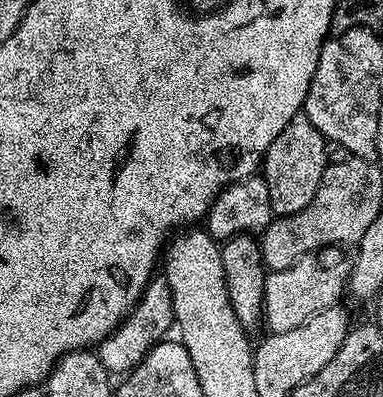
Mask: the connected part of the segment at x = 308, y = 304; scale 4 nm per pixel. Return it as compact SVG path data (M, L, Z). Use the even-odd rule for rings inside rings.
M341 246L320 247L317 251L300 257L288 269L271 271L267 274L264 285L264 301L262 315L264 327L270 333L288 333L288 329L296 329L296 325L304 325L308 317L320 313L324 309L335 306L344 295L350 279L349 254L345 255Z

